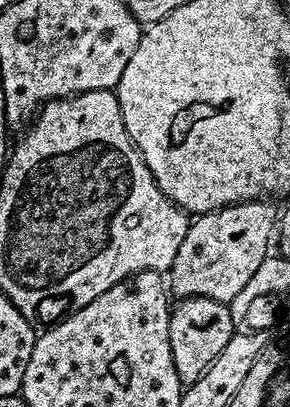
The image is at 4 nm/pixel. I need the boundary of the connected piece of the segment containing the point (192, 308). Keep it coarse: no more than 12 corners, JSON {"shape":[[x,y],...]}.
{"shape":[[185,298],[171,311],[170,352],[186,388],[235,333],[228,303]]}

